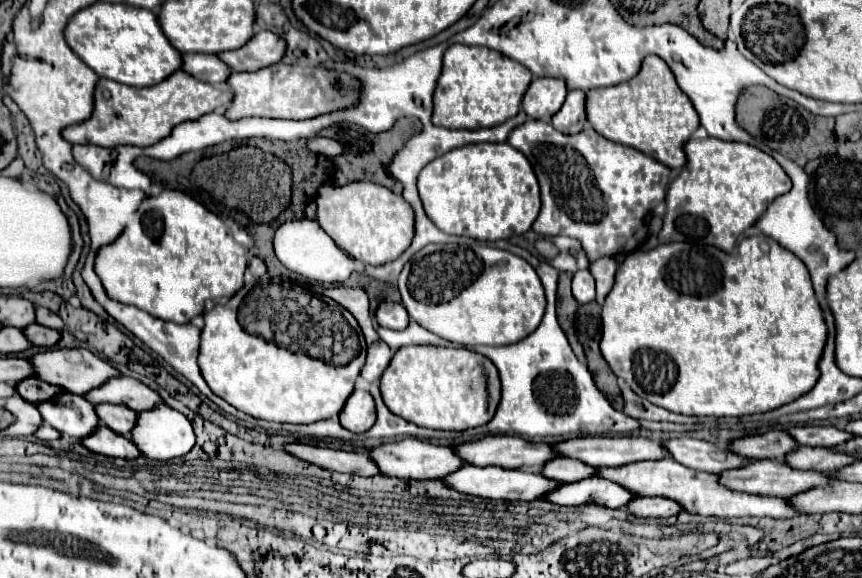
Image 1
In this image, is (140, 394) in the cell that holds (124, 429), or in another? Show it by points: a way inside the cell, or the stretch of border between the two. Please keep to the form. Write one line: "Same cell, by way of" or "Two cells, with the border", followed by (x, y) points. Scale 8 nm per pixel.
Two cells, with the border (95, 406), (100, 405), (101, 403), (110, 403), (113, 405), (126, 405), (127, 407), (129, 407), (129, 409), (136, 411), (138, 414)

